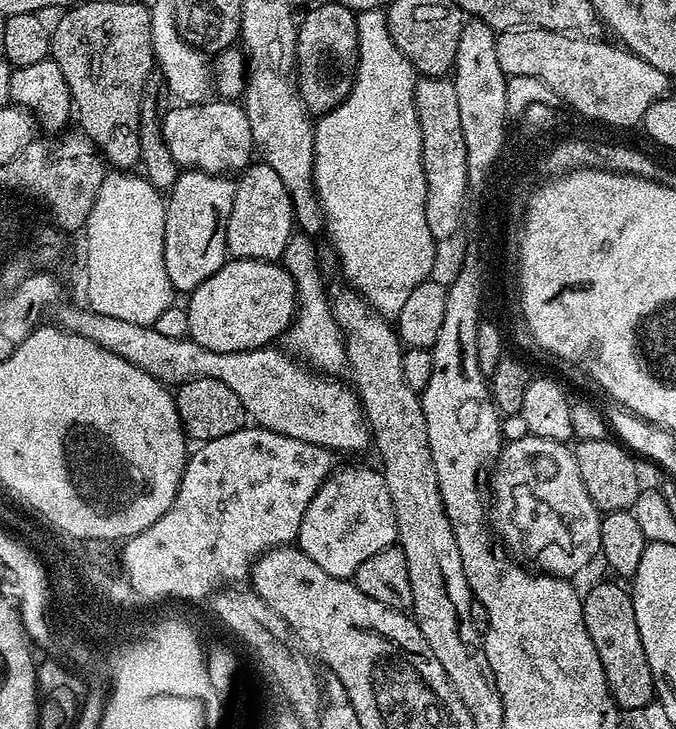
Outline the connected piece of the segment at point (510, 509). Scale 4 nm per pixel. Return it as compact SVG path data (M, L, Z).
M531 434L517 440L509 440L501 447L500 454L494 461L494 471L491 473L492 488L490 484L491 495L492 492L496 495L496 504L500 507L493 512L491 509L490 512L490 524L495 535L502 540L504 536L503 543L525 565L541 573L561 578L572 578L575 572L582 571L592 559L597 559L602 515L600 509L594 506L590 494L586 494L582 474L578 474L575 451L568 447L567 443L538 438Z

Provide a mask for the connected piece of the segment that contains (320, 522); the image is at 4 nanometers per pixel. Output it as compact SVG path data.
M368 472L358 477L356 484L332 483L325 482L308 504L300 523L298 547L326 574L352 578L366 558L397 543L396 515L383 475Z

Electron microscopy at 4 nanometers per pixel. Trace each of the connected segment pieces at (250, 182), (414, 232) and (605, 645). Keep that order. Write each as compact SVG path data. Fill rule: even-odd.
M252 162L239 173L235 186L234 206L226 226L229 253L238 260L279 261L294 235L292 199L282 186L282 178L269 164Z
M379 8L356 12L358 58L356 76L348 96L334 110L323 113L314 124L312 181L320 199L322 224L328 228L332 248L340 259L343 279L357 289L381 316L395 318L410 298L414 286L433 275L438 242L426 226L426 174L422 162L422 130L416 113L418 73L394 46L388 17Z
M596 584L588 593L583 593L582 599L586 630L590 634L590 642L594 642L594 650L598 650L616 707L621 710L644 709L647 704L653 703L656 687L646 650L642 650L642 634L638 634L631 591L625 585L623 588L620 584Z

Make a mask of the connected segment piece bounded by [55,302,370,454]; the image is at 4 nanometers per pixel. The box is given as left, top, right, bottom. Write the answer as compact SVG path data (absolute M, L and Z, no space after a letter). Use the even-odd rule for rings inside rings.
M71 302L64 303L55 309L55 323L59 327L70 334L90 338L90 342L102 346L102 350L110 350L110 354L118 354L118 358L126 358L126 362L130 362L135 368L141 368L165 386L179 386L198 378L214 378L218 382L226 382L226 386L234 390L238 402L242 402L253 425L268 428L278 434L286 434L290 438L298 438L302 442L330 448L336 454L360 452L367 444L369 447L370 433L364 419L364 410L360 407L355 391L347 383L339 384L336 381L339 379L313 370L307 363L293 358L287 351L279 352L276 346L247 348L241 352L206 350L206 346L198 346L198 342L190 338L165 338L163 334L158 334L155 326L122 322L122 318L110 318L108 314L98 314L89 307L79 308Z

